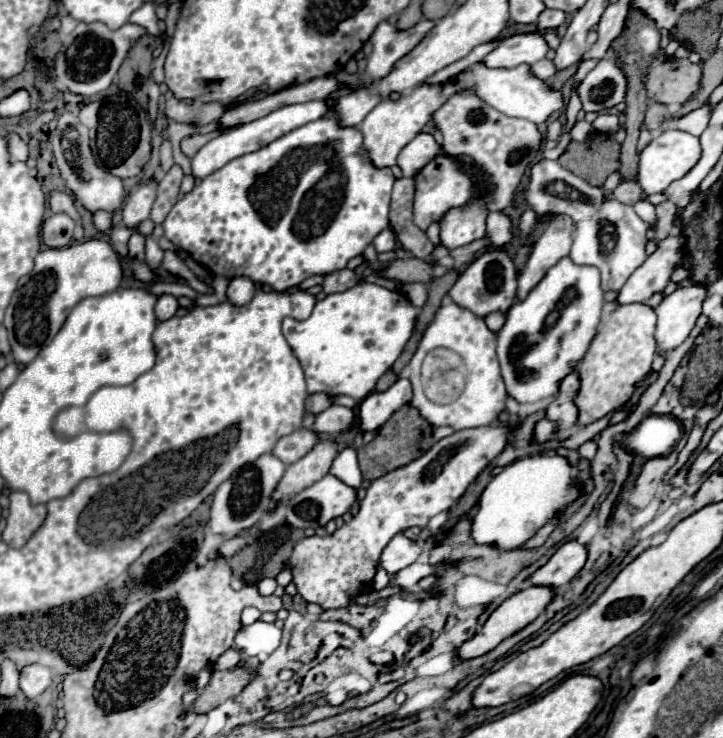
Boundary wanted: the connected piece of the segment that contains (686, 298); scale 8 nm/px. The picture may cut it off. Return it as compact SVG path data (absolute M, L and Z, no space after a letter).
M690 284L680 286L662 300L662 304L656 308L656 342L660 354L668 354L686 340L702 312L702 302L706 300L706 294L706 284Z

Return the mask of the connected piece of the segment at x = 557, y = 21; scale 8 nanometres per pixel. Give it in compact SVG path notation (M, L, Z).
M544 8L538 14L538 30L544 32L548 28L558 28L564 22L564 12L562 10L552 10L552 8Z

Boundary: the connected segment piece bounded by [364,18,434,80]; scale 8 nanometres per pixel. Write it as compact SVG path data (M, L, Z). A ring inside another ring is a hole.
M420 20L408 30L398 30L390 22L378 24L374 34L370 36L370 42L374 46L372 56L368 58L368 66L364 68L364 76L370 76L372 80L380 80L382 76L390 74L390 68L406 56L406 52L414 50L420 40L432 30L434 22L432 20Z

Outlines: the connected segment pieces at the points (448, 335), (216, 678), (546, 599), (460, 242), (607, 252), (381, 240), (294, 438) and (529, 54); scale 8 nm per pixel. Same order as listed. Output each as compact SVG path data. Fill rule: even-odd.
M454 302L442 306L436 312L436 318L430 322L426 328L416 354L412 356L408 364L408 380L412 382L414 388L414 398L412 406L418 408L424 420L428 420L432 426L450 426L454 430L464 430L464 428L476 428L476 426L486 426L498 420L500 412L506 406L506 388L504 380L500 376L500 366L496 358L496 334L486 326L486 322L478 316L474 316L470 310L464 310L456 306ZM430 348L450 348L466 360L466 396L460 396L454 400L454 404L434 404L426 400L426 394L422 392L422 384L418 384L418 364L422 364L422 356L430 352Z
M232 668L232 670L216 670L212 674L212 680L208 682L208 686L204 688L204 692L198 696L198 700L194 702L194 710L198 714L206 714L212 708L220 706L222 702L226 702L228 698L238 696L248 682L252 682L256 674L248 668Z
M528 586L528 588L524 588L522 592L510 596L508 600L504 600L504 602L490 614L490 618L486 620L486 624L482 626L482 630L476 632L472 640L464 642L464 644L458 648L458 656L466 660L466 658L476 658L476 656L482 656L482 654L494 650L502 640L514 636L516 632L524 630L530 622L534 622L534 620L544 612L544 608L552 602L552 598L554 598L554 588L550 588L550 586Z
M476 198L470 206L448 210L440 222L440 244L454 250L480 240L486 232L486 216L488 208L482 198Z
M540 160L530 166L530 180L526 188L526 200L538 216L560 212L572 216L576 224L575 237L570 250L574 264L596 266L602 274L602 290L618 292L628 276L646 260L646 242L648 242L648 224L634 212L632 206L626 206L614 198L606 200L604 190L588 184L580 176L562 168L554 160ZM610 224L610 248L602 242L602 226ZM582 238L582 244L578 244Z
M390 228L382 230L376 238L374 238L374 246L376 246L376 252L390 252L396 248L396 236Z
M298 428L288 436L282 436L278 440L278 444L274 446L272 454L282 460L284 464L292 464L296 460L300 460L302 456L306 456L314 444L320 442L320 436L314 430L306 430L306 428Z
M524 32L504 38L496 50L492 50L484 64L490 68L514 68L520 64L534 64L546 58L550 46L540 32Z

